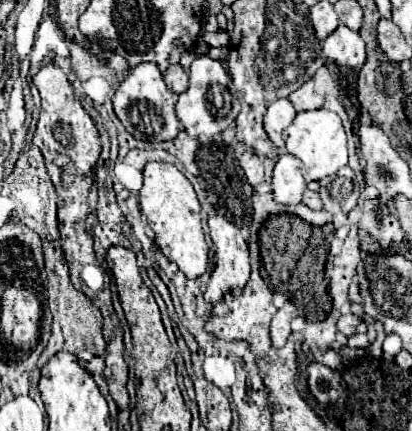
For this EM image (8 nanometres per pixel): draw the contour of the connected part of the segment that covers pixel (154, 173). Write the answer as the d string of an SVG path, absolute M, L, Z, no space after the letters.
M147 163L143 169L139 203L163 255L169 261L177 263L187 279L197 279L199 275L203 275L207 269L209 247L205 243L201 227L201 205L197 201L191 181L171 163Z

